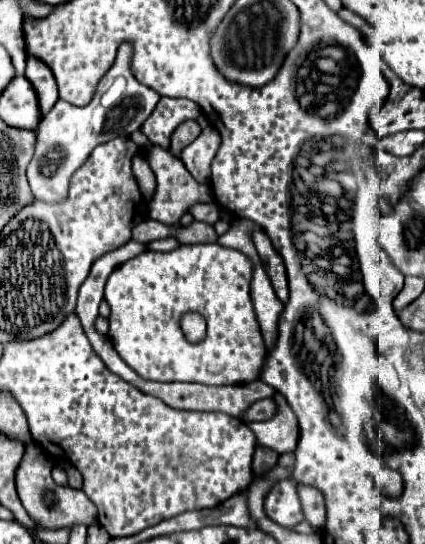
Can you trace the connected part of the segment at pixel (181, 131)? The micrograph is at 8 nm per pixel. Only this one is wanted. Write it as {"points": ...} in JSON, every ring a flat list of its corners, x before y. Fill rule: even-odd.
{"points":[[185,121,185,123,181,123,181,125,175,129,175,133,171,135,171,147,169,147,169,151,171,151,173,155,179,155,189,143,195,141,195,137,197,137,199,133,201,133,201,127,199,127,197,121]]}

